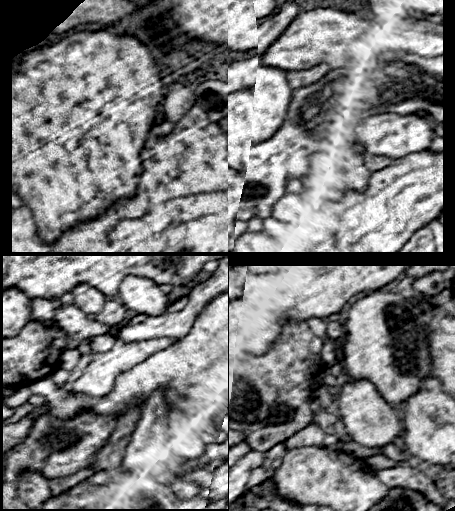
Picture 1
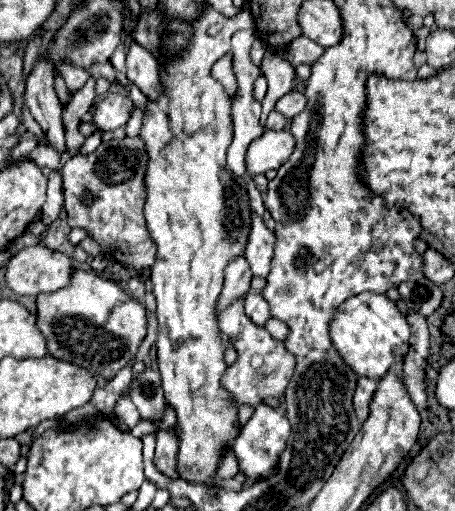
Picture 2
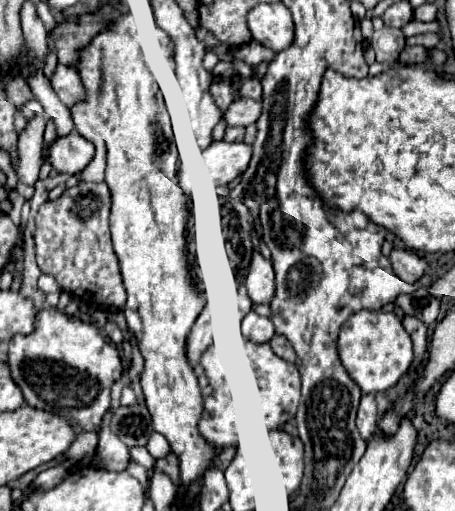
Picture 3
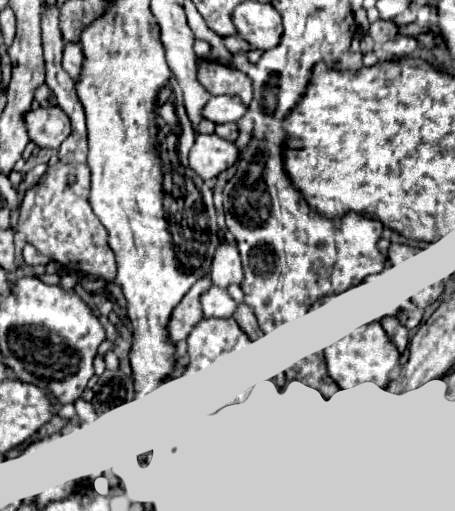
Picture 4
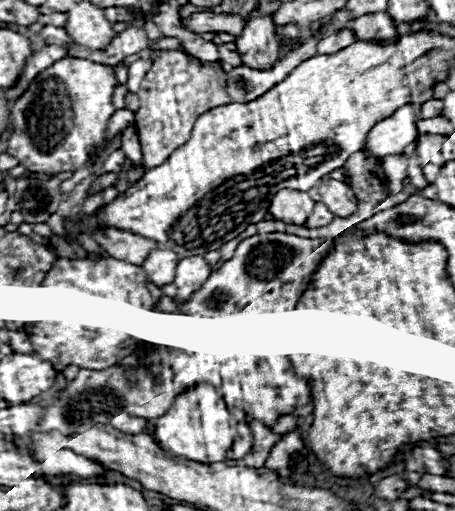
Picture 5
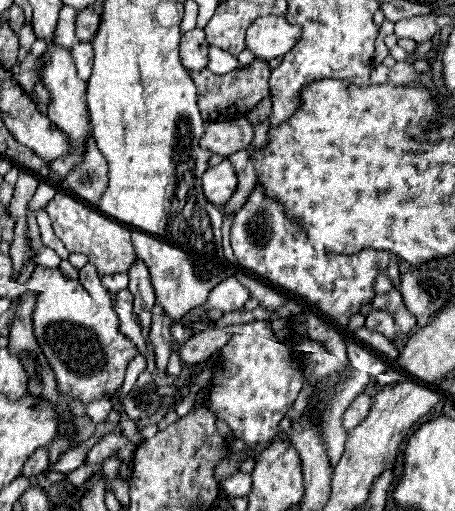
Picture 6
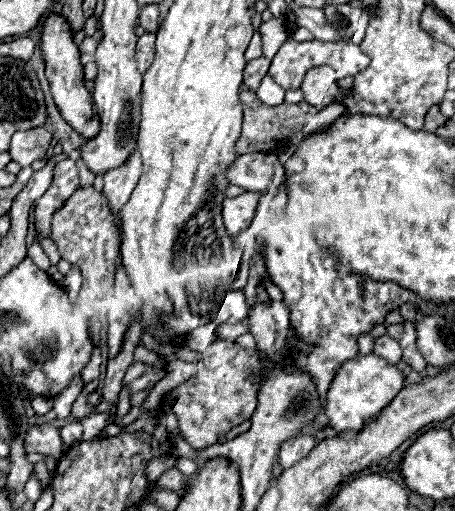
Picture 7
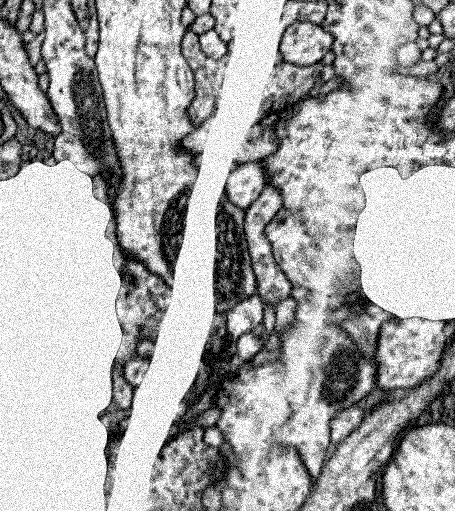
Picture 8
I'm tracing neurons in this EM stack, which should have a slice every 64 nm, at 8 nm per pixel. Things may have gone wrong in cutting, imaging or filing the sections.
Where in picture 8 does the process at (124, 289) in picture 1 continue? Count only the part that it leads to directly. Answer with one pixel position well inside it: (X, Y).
(243, 186)

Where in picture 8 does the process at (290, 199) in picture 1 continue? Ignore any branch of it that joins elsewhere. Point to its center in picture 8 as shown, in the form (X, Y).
(249, 313)

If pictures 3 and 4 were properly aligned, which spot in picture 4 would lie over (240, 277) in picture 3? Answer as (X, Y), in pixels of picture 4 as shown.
(204, 256)

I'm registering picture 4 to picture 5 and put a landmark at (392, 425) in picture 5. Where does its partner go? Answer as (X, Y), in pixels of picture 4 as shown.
(433, 158)

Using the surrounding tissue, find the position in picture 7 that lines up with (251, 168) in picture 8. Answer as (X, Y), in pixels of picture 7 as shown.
(246, 197)

